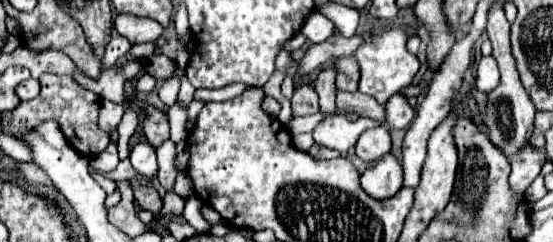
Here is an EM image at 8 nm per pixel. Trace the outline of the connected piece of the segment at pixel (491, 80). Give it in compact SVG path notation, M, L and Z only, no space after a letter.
M483 56L477 66L477 90L483 94L489 94L499 82L499 70L493 56Z

